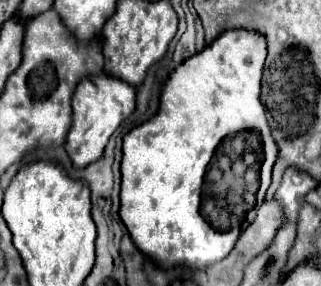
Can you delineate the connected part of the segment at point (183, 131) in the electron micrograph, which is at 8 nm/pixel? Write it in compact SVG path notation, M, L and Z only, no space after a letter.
M228 29L224 31L216 41L212 41L208 47L204 47L200 53L192 55L190 59L186 59L182 65L178 65L170 77L164 81L162 91L160 91L160 107L156 111L156 115L152 119L148 119L146 123L134 127L126 137L124 137L124 157L122 157L122 191L120 191L120 217L124 221L124 225L128 227L128 233L132 237L132 241L136 243L136 247L140 247L140 251L144 251L144 255L148 255L152 261L156 261L162 267L172 267L176 263L190 263L190 267L206 267L212 263L222 261L234 247L238 235L242 233L242 229L230 229L228 233L220 233L214 227L210 227L208 221L204 221L204 217L200 215L200 193L202 193L202 183L204 183L204 171L206 165L212 159L212 151L216 149L216 143L220 143L220 139L224 139L224 135L232 135L232 131L252 131L258 129L262 133L262 143L264 143L264 165L274 165L276 161L276 143L272 141L272 133L270 133L270 125L266 121L266 111L264 105L260 101L260 91L262 91L262 69L264 69L264 59L268 53L268 45L264 35L260 35L260 31L250 31L250 29Z

